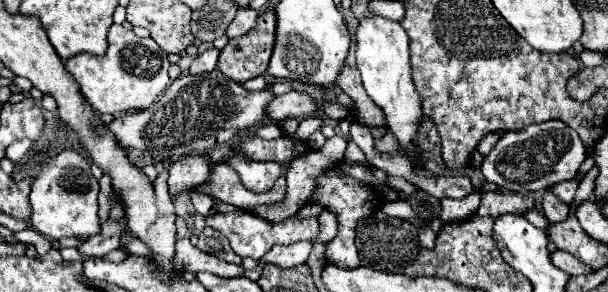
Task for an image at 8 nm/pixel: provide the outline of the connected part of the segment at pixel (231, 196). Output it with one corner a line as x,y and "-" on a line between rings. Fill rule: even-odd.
216,164
214,170
212,170
212,176
210,176
212,184
206,184
206,186
198,186
194,192
204,192
226,204
232,204
236,208
244,208
244,210
250,210
254,206
260,206
260,204
276,204
284,198
284,192
286,192
286,178
280,176
276,186
266,192
266,194
256,194
256,192
250,192
246,190
240,182
238,182
238,174
228,168
226,164

